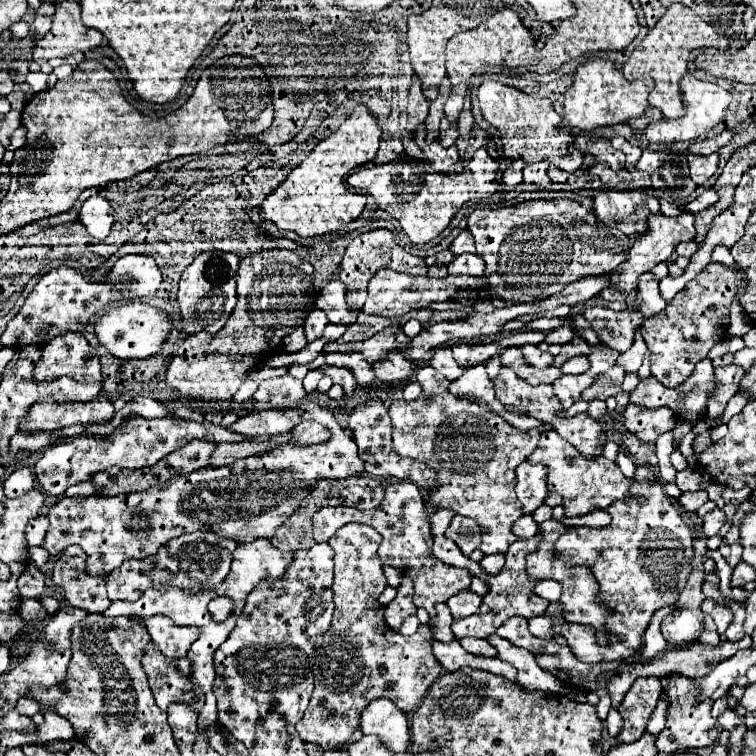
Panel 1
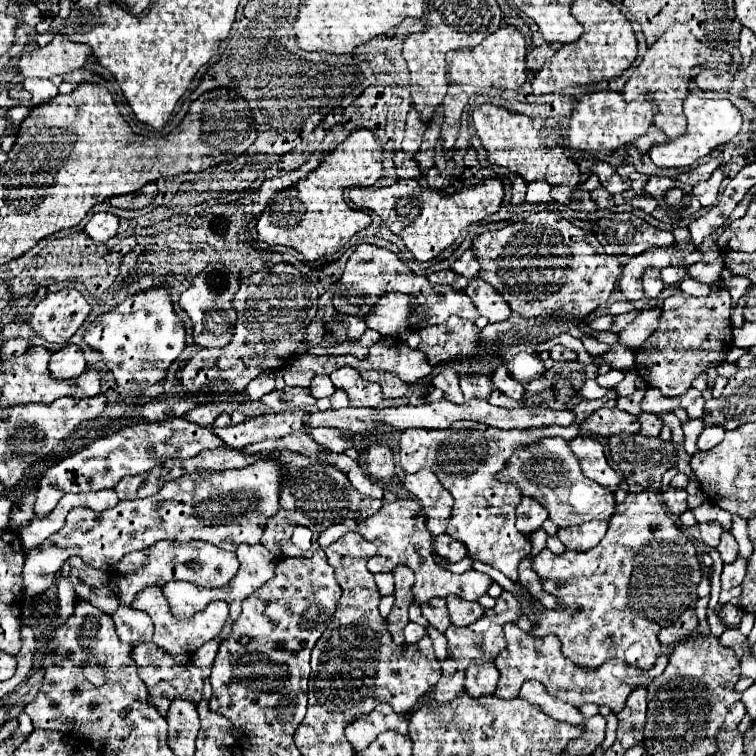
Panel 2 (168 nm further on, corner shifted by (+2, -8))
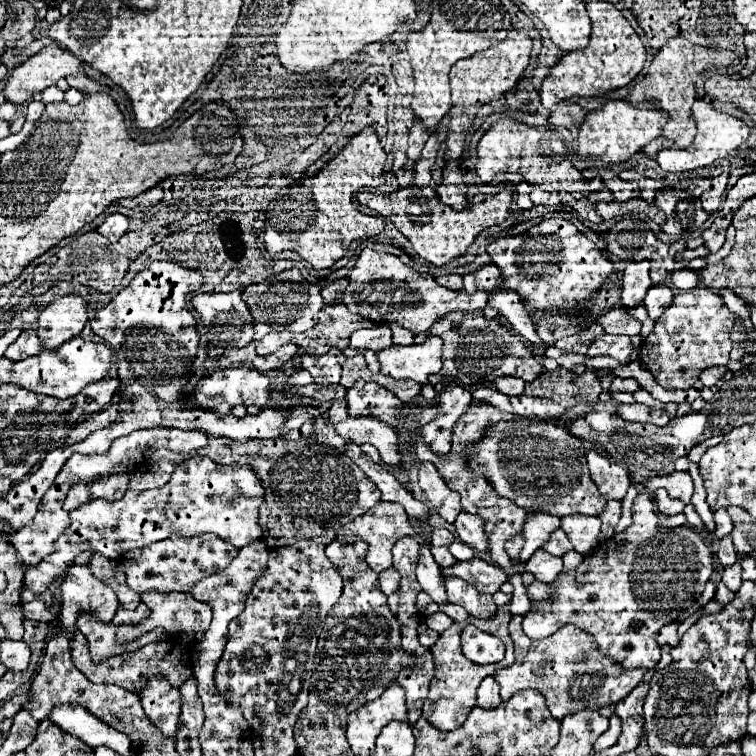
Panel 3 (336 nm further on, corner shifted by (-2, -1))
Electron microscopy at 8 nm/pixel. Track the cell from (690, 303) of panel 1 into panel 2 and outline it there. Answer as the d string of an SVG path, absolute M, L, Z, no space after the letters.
M715 289L707 297L667 297L659 319L659 329L643 343L641 349L635 351L635 371L649 387L657 387L665 397L683 395L699 373L721 365L733 347L729 303L731 295L725 289Z

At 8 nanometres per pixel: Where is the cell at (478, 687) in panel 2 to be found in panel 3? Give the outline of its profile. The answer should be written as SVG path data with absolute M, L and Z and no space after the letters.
M493 676L483 678L483 682L481 682L479 690L477 690L477 706L495 708L499 702L501 702L501 696L499 696L497 680Z

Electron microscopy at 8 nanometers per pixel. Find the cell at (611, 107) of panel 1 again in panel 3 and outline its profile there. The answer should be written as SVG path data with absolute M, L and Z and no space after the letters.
M607 100L601 108L591 110L577 134L577 152L583 156L601 158L605 164L617 164L629 160L635 152L639 152L645 144L661 134L661 128L669 120L669 114L661 110L641 110L631 106L627 100Z

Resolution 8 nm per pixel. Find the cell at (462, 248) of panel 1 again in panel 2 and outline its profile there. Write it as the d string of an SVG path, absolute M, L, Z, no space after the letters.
M467 249L467 251L453 263L451 271L455 271L457 275L463 275L463 277L467 277L467 279L479 277L479 263L477 263L473 251Z

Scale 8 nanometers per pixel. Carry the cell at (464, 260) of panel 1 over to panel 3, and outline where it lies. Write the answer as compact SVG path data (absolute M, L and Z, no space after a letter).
M493 290L493 292L489 292L487 302L489 302L489 308L495 308L501 316L505 316L511 322L515 332L519 332L527 342L531 342L531 346L535 346L537 354L545 352L545 346L535 332L529 312L525 310L525 306L521 304L521 300L517 298L517 294L513 290Z

